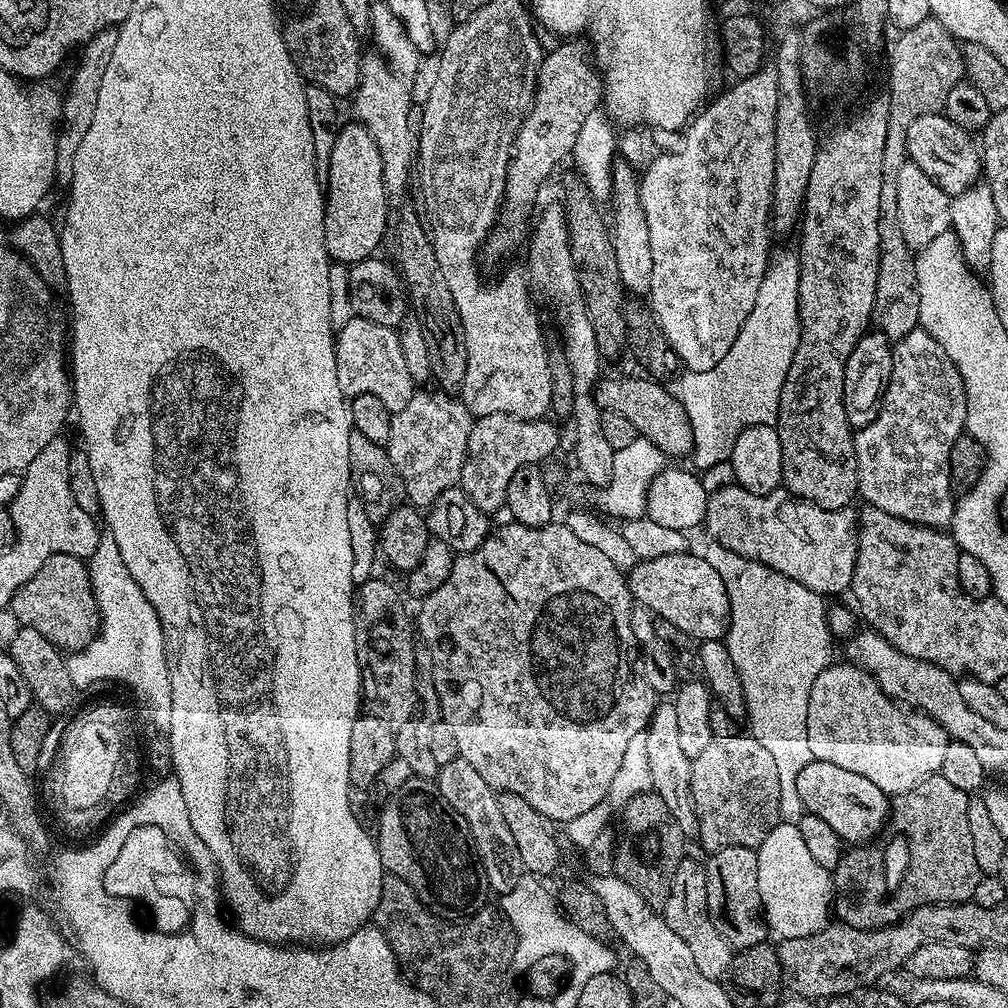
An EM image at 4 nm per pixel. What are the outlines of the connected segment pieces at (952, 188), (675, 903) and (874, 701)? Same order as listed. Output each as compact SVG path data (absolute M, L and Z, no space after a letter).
M931 112L918 118L906 134L908 160L936 182L943 192L955 198L975 185L982 176L982 152L973 133L954 126L943 114Z
M685 858L678 862L678 870L674 870L674 878L670 886L670 898L666 898L662 909L664 921L690 946L690 954L694 954L694 962L698 965L698 970L706 974L706 978L720 980L727 977L731 970L734 949L731 944L718 934L714 922L708 913L706 906L706 870L701 861Z
M855 662L843 663L829 664L814 679L810 689L806 733L812 759L834 762L834 766L851 770L861 778L874 782L878 790L888 793L892 798L906 794L906 790L914 790L918 782L926 782L926 778L937 775L946 755L950 739L948 731L937 720L932 720L919 710L903 712L900 709L903 707L880 689L880 683L867 670Z

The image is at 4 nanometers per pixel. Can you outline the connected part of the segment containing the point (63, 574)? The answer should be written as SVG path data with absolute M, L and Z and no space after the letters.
M54 554L46 558L42 570L16 591L10 612L16 615L15 623L19 627L38 630L42 638L69 653L84 649L100 631L100 608L96 605L87 563L70 554Z

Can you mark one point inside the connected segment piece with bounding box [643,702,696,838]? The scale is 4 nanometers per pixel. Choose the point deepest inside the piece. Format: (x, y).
(670, 768)

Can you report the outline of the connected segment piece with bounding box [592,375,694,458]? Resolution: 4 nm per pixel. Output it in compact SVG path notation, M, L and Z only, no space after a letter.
M608 376L596 381L596 389L592 392L592 397L596 400L603 411L613 412L619 414L620 417L626 418L634 425L637 437L649 440L654 446L658 446L658 450L662 450L665 457L672 458L672 456L687 457L692 450L692 443L694 442L694 434L690 426L690 418L686 414L686 410L680 405L679 399L675 395L672 396L667 392L665 385L659 380L645 378L640 376Z

